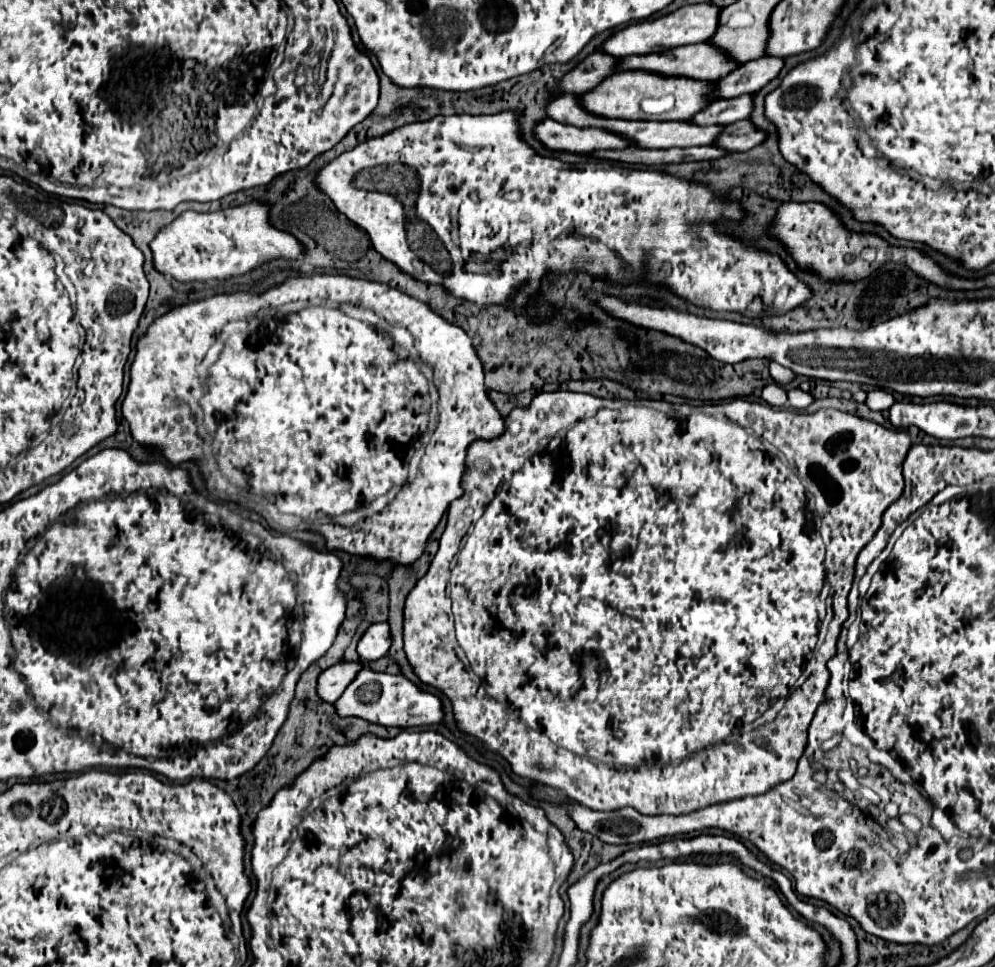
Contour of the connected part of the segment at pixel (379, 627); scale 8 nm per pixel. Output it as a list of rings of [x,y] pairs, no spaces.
[[[375,623],[359,639],[357,653],[361,661],[377,661],[383,655],[387,655],[389,647],[391,647],[391,635],[387,623]]]

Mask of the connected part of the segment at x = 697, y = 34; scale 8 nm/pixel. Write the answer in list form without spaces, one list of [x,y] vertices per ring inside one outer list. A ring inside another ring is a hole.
[[[681,7],[669,15],[663,15],[653,21],[641,21],[633,23],[617,33],[613,33],[603,45],[601,53],[607,53],[611,57],[627,57],[627,55],[645,55],[645,53],[659,53],[667,51],[671,47],[681,47],[681,45],[691,45],[691,43],[705,43],[713,33],[719,23],[719,7]]]

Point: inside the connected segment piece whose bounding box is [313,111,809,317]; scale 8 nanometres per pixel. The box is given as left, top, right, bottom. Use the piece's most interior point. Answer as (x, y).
(496, 251)

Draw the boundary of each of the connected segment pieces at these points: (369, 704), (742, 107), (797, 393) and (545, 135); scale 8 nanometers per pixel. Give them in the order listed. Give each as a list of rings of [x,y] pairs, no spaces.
[[[361,669],[359,675],[349,683],[345,693],[335,701],[335,711],[339,717],[359,717],[369,723],[385,725],[385,727],[417,727],[417,725],[433,725],[441,723],[443,711],[439,699],[431,693],[423,693],[411,681],[403,679],[403,675],[375,673],[371,669]]]
[[[741,95],[739,99],[723,99],[709,103],[705,109],[697,111],[689,123],[693,125],[729,125],[741,119],[747,119],[747,111],[753,109],[751,95]]]
[[[793,389],[789,391],[789,405],[795,409],[805,409],[807,405],[813,403],[813,397],[801,389]]]
[[[543,119],[543,123],[537,123],[533,135],[549,151],[589,153],[597,149],[629,147],[629,143],[623,143],[623,139],[615,139],[615,135],[607,135],[607,131],[563,127],[563,123],[555,123],[553,119]]]

